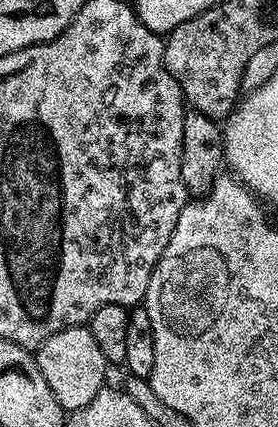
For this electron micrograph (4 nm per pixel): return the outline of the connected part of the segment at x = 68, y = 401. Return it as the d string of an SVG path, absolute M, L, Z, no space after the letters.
M77 327L58 331L40 344L34 356L42 371L42 379L50 383L54 399L58 399L58 403L66 411L86 407L86 403L90 403L90 399L94 399L94 395L105 388L104 376L110 372L110 366L98 343L94 343L91 328Z

